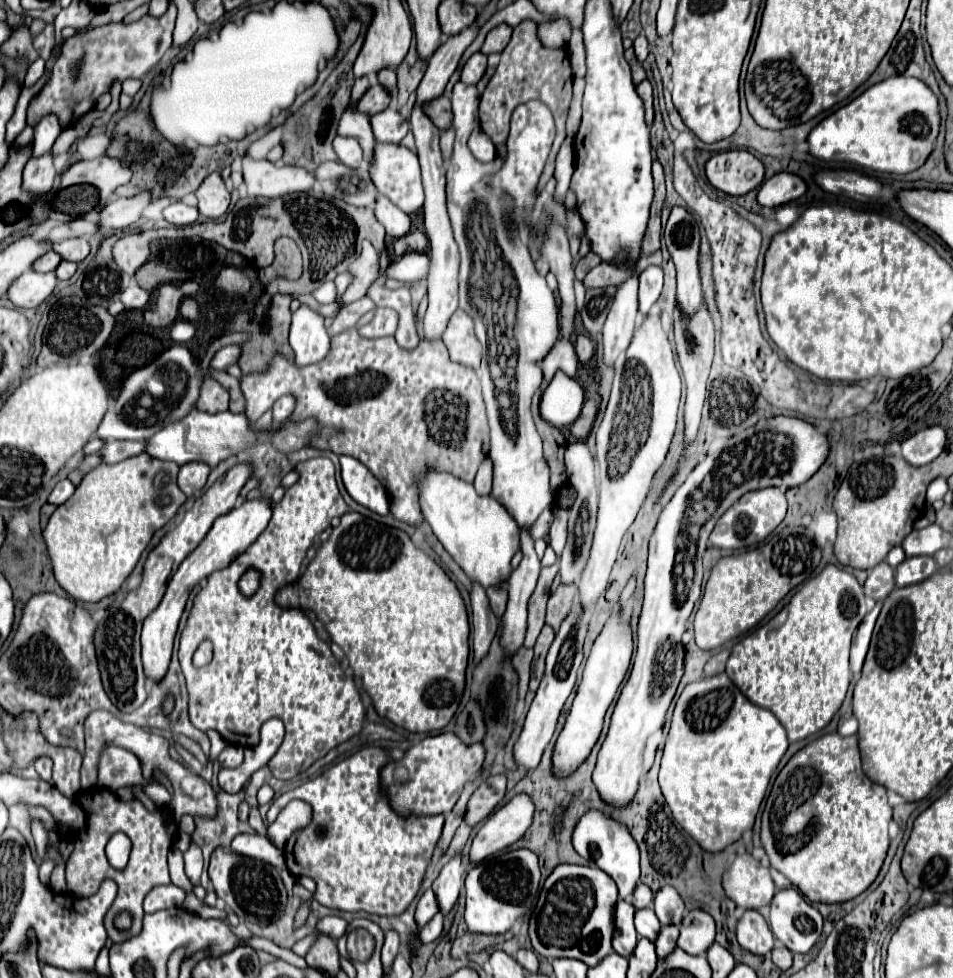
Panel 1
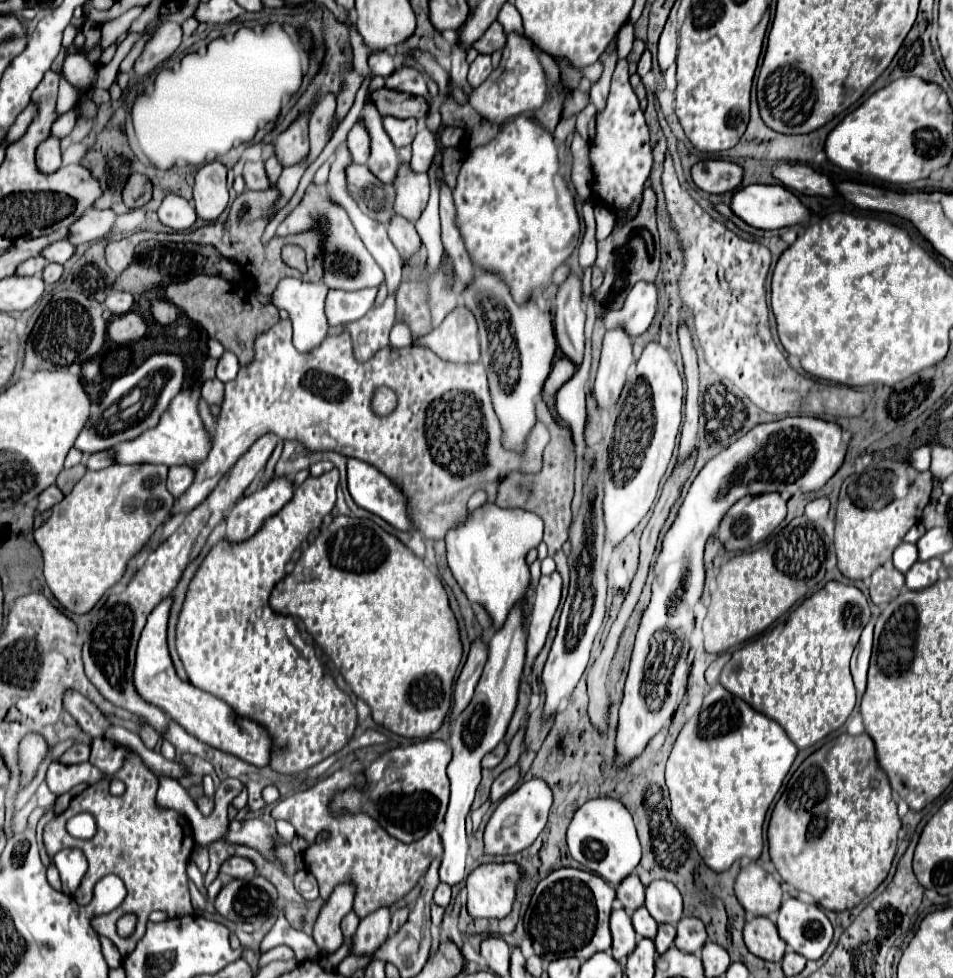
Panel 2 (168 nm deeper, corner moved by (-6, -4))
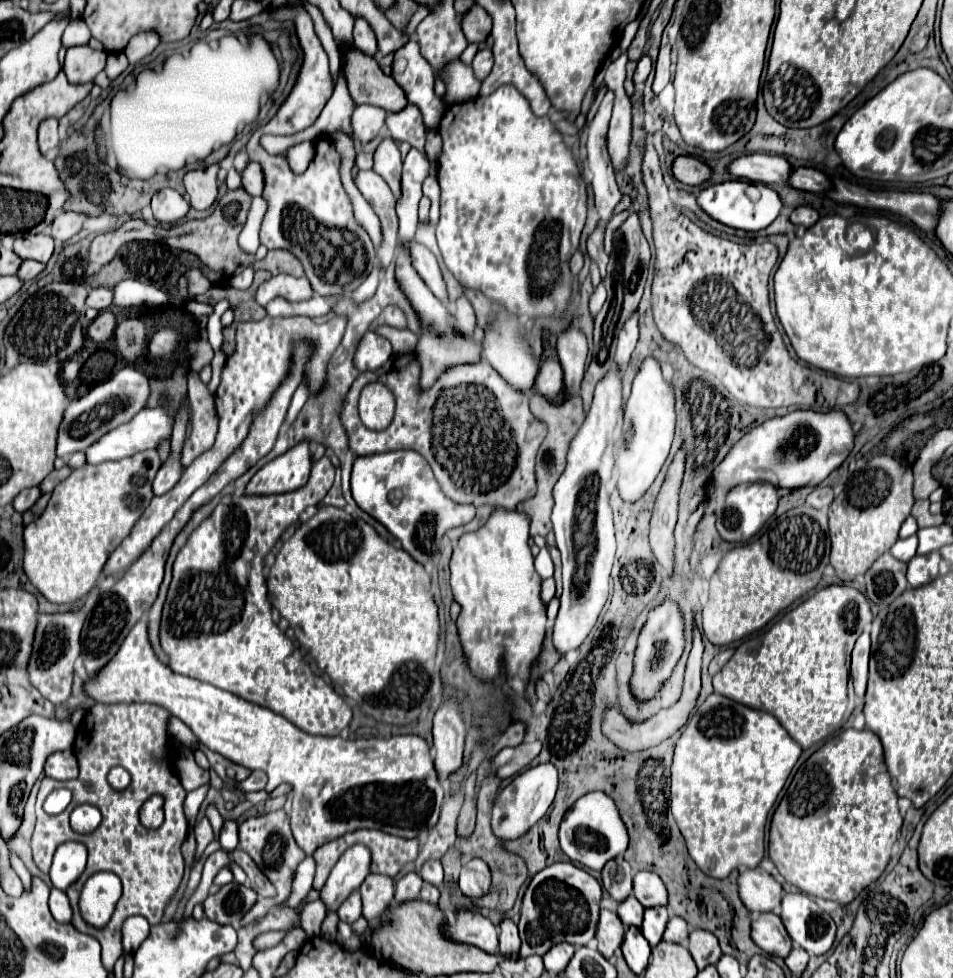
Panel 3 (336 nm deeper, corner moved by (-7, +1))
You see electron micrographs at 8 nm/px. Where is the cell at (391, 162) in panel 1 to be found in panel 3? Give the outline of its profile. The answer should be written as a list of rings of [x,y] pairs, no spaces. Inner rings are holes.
[[[428,176],[428,178],[424,180],[422,192],[424,192],[424,196],[428,196],[430,202],[432,202],[432,210],[430,210],[430,214],[438,214],[438,208],[436,208],[436,206],[438,206],[438,202],[440,202],[440,186],[438,186],[436,178]]]

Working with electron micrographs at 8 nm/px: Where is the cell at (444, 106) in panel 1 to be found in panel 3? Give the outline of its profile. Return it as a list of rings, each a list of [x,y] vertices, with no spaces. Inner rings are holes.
[[[356,46],[342,50],[342,66],[350,96],[356,104],[372,104],[386,112],[402,110],[408,100],[392,76],[386,76],[374,56],[356,50]]]

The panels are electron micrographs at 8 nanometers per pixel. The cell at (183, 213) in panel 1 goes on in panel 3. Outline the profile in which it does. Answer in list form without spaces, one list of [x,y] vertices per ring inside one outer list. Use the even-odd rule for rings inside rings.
[[[162,188],[152,196],[152,214],[160,222],[176,222],[188,212],[188,202],[172,188]]]

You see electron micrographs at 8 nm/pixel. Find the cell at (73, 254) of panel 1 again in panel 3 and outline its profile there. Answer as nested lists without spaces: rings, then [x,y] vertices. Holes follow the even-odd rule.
[[[24,234],[14,240],[14,252],[26,260],[38,260],[46,264],[54,252],[54,240],[48,234]]]

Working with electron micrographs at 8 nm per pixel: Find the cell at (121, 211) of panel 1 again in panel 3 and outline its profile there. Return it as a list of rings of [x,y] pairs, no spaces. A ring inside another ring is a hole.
[[[60,210],[60,214],[56,214],[56,218],[54,218],[54,226],[52,226],[52,234],[50,236],[54,240],[58,240],[58,242],[66,242],[70,236],[80,232],[84,220],[86,220],[84,214]]]

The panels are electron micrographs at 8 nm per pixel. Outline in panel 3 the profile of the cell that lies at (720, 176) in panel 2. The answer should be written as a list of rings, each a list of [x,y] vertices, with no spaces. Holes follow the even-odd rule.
[[[676,156],[672,162],[672,176],[688,186],[698,186],[710,178],[710,168],[692,156]]]

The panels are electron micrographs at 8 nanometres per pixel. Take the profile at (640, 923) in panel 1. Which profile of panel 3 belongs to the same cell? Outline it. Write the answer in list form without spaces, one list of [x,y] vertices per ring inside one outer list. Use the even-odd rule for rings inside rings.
[[[628,896],[624,902],[620,902],[618,910],[616,910],[616,914],[620,916],[624,928],[640,926],[642,924],[642,912],[644,912],[644,908],[640,906],[640,902],[634,896]]]

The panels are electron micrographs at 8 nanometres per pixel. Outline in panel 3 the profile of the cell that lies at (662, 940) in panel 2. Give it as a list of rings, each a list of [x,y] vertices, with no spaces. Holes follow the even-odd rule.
[[[654,906],[654,908],[644,908],[644,922],[640,926],[644,938],[650,942],[650,946],[656,946],[662,940],[662,934],[666,930],[670,914],[666,906]]]

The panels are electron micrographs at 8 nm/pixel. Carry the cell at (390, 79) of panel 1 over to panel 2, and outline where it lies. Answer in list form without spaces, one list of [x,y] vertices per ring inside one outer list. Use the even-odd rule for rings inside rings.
[[[385,49],[385,51],[377,51],[369,55],[369,67],[373,71],[373,75],[381,75],[381,77],[391,77],[395,73],[395,55],[393,49]]]

